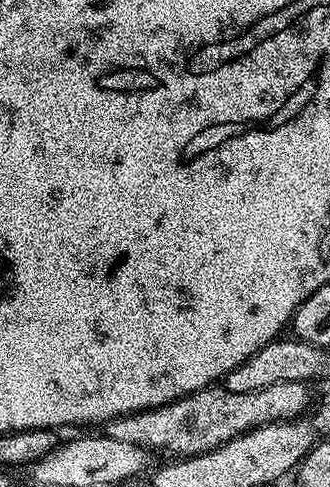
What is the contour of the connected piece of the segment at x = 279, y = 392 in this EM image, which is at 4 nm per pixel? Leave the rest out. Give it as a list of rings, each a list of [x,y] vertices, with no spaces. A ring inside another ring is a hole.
[[[300,380],[279,382],[263,390],[251,390],[247,394],[235,394],[224,386],[200,388],[198,392],[191,392],[161,408],[117,416],[108,421],[107,434],[111,438],[119,438],[119,442],[131,442],[146,450],[158,448],[161,452],[175,452],[173,454],[181,458],[195,456],[198,452],[210,452],[252,428],[273,424],[276,420],[304,417],[310,407],[309,392],[305,388],[308,387]]]

